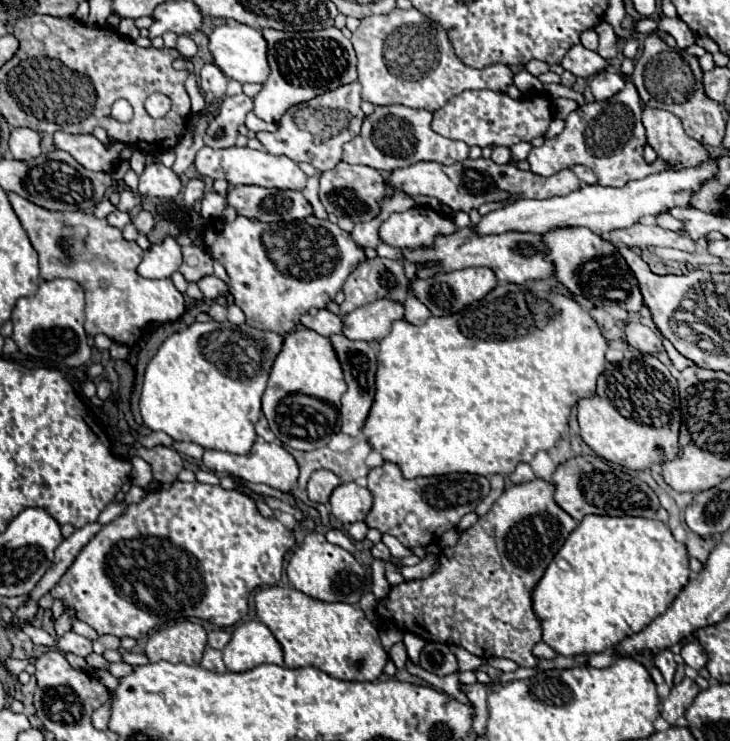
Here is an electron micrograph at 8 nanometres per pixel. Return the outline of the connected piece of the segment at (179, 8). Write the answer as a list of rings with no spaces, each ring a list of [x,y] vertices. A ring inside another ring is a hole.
[[[165,1],[153,9],[153,25],[149,27],[151,37],[159,37],[165,31],[177,35],[193,35],[203,29],[203,17],[193,1]]]

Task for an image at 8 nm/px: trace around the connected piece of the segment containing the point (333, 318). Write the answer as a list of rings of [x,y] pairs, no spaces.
[[[321,309],[315,317],[311,317],[309,313],[305,313],[301,317],[301,325],[307,327],[307,329],[317,331],[323,337],[329,337],[333,333],[341,333],[343,331],[341,317],[337,313],[333,313],[333,311],[329,311],[329,309]]]

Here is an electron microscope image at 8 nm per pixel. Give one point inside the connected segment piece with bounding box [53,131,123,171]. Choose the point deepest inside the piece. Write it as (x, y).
(86, 149)

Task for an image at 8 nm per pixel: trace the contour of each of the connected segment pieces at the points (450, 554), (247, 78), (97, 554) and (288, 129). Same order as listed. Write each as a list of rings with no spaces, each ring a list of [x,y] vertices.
[[[533,479],[529,483],[513,485],[503,491],[487,515],[479,517],[475,525],[461,533],[455,547],[449,547],[439,555],[439,569],[431,577],[391,587],[391,593],[379,601],[377,615],[385,625],[395,625],[425,641],[461,645],[481,659],[505,657],[519,667],[535,667],[539,659],[531,655],[531,649],[541,641],[541,623],[533,613],[531,591],[575,527],[577,521],[555,503],[551,481]]]
[[[225,21],[223,25],[215,27],[209,35],[209,53],[213,57],[213,63],[223,71],[225,77],[243,83],[265,83],[269,77],[269,65],[267,65],[267,43],[261,35],[261,31],[237,23],[237,21]]]
[[[175,481],[171,485],[171,489],[157,489],[157,491],[149,491],[147,497],[141,501],[141,503],[133,503],[133,505],[127,505],[125,513],[117,519],[113,519],[109,525],[103,525],[101,531],[89,541],[89,545],[85,545],[85,549],[77,555],[77,559],[73,561],[73,565],[69,567],[69,571],[61,577],[61,583],[51,591],[53,597],[59,597],[63,599],[65,607],[71,607],[71,609],[77,609],[77,619],[85,621],[87,625],[91,625],[99,635],[115,635],[115,637],[133,637],[133,639],[141,639],[141,637],[147,637],[147,633],[151,629],[155,629],[157,625],[173,625],[177,621],[185,621],[185,619],[191,619],[191,617],[197,617],[197,619],[203,619],[203,621],[209,621],[217,627],[231,627],[235,625],[237,621],[241,621],[247,611],[249,611],[249,605],[247,605],[247,599],[251,595],[251,591],[255,587],[261,587],[261,585],[277,585],[279,579],[281,579],[281,573],[283,573],[283,559],[285,559],[285,553],[295,545],[295,537],[293,537],[293,531],[287,529],[283,523],[279,523],[277,519],[265,519],[255,501],[239,491],[227,491],[219,485],[203,485],[203,483],[181,483],[181,481]]]
[[[341,85],[333,91],[327,91],[311,101],[293,105],[279,119],[277,131],[259,131],[257,139],[263,149],[271,155],[285,155],[295,163],[311,163],[319,173],[333,169],[341,161],[343,145],[351,141],[361,127],[363,111],[361,111],[361,85]]]

